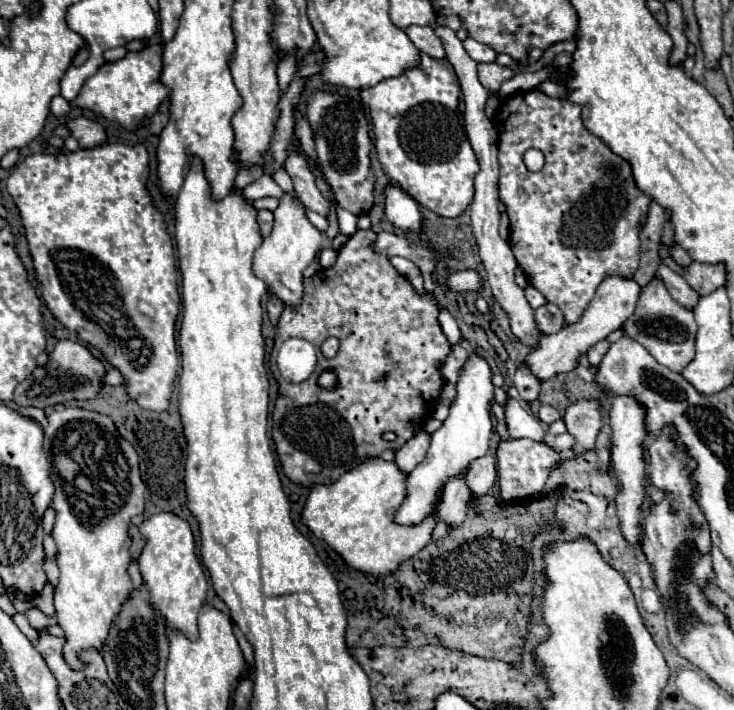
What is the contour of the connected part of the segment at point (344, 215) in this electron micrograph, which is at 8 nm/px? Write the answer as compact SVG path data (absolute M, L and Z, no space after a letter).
M337 207L337 215L339 215L339 229L341 229L341 233L345 235L345 237L349 237L349 235L353 235L355 231L357 231L357 217L355 215L351 215L349 211L345 211L345 209L339 209Z

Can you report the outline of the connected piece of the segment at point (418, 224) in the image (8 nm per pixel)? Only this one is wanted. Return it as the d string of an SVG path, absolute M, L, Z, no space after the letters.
M389 183L383 189L385 197L385 217L393 223L395 229L403 233L421 233L423 229L423 213L419 203L397 183Z

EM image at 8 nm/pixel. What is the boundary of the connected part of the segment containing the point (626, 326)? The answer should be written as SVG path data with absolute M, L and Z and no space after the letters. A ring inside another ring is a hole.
M655 275L641 291L639 303L635 313L623 323L623 335L637 339L661 365L669 367L675 373L681 373L683 367L693 359L695 355L695 333L697 323L691 309L677 303L671 293L665 289L665 283L659 275Z

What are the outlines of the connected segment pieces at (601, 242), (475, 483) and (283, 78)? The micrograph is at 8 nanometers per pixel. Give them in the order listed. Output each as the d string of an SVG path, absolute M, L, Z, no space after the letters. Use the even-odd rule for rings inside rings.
M523 91L523 93L517 93L513 97L507 97L503 103L501 103L501 109L499 113L495 115L495 129L497 129L497 135L499 135L499 197L501 201L505 201L505 207L507 207L507 215L509 215L509 229L511 229L511 249L515 253L515 259L519 263L519 267L523 269L525 277L529 279L529 283L541 293L545 295L547 301L559 305L559 309L563 311L565 315L565 323L577 323L577 319L581 319L581 315L585 313L585 307L589 307L593 295L595 295L595 289L597 285L607 277L607 275L623 275L623 277L633 277L633 273L637 271L639 267L639 227L645 225L645 219L647 219L647 207L649 207L649 197L645 193L641 193L633 181L633 175L631 175L631 167L625 159L617 157L615 153L611 153L611 149L595 135L591 135L585 127L583 127L583 121L581 121L581 105L575 105L567 99L553 99L545 93L539 93L539 91ZM529 147L535 147L535 149L541 149L545 153L545 167L541 171L529 171L523 163L523 153L529 149Z
M485 455L471 463L469 473L467 473L467 483L469 483L471 495L477 495L477 497L489 495L493 491L495 479L497 479L497 469L495 469L493 455Z
M287 55L287 57L283 57L279 61L277 75L279 75L279 87L285 93L289 89L289 83L291 83L293 75L295 75L295 59L293 59L293 55Z

